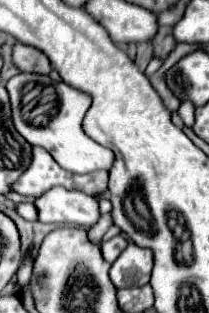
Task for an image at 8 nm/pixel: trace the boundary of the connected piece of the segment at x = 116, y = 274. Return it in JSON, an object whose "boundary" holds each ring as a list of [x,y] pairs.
{"boundary":[[[128,243],[128,247],[112,263],[110,279],[116,285],[116,289],[142,287],[150,281],[152,265],[154,265],[152,251],[136,247],[134,243]]]}

